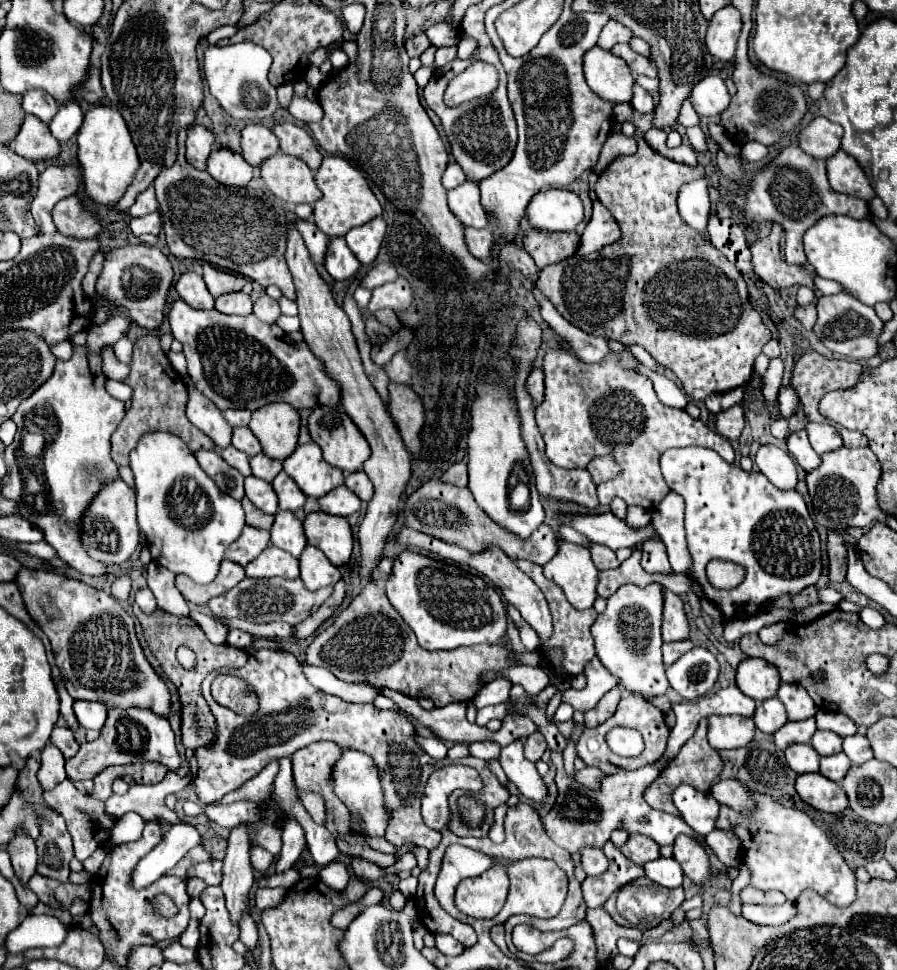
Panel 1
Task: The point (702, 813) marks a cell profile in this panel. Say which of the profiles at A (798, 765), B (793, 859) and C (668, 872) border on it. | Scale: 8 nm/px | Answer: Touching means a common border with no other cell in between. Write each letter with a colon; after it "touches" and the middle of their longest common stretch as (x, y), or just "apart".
A: apart
B: touches (716, 816)
C: apart

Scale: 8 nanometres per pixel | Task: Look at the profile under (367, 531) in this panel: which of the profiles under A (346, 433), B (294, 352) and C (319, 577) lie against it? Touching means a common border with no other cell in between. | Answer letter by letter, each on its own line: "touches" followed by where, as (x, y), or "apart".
A: touches (360, 431)
B: touches (323, 368)
C: apart

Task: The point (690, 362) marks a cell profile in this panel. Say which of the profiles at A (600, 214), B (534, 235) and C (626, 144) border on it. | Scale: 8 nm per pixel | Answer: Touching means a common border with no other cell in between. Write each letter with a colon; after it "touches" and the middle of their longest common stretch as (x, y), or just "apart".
A: touches (615, 224)
B: touches (556, 263)
C: touches (621, 155)

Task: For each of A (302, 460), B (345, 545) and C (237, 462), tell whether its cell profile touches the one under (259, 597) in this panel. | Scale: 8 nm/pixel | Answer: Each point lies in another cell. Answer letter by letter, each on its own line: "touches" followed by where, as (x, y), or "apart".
A: apart
B: apart
C: apart

